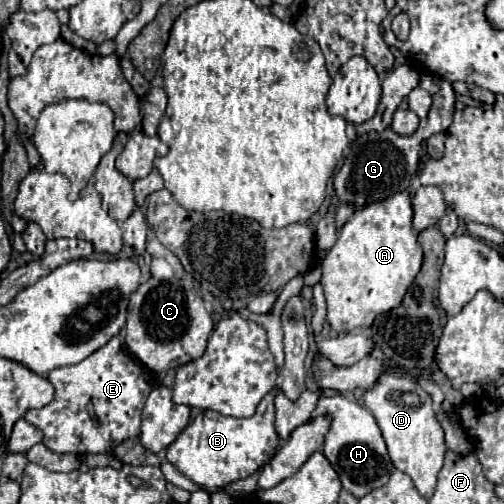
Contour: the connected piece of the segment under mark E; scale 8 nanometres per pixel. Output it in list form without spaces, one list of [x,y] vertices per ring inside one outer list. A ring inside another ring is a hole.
[[[113,336],[103,348],[79,364],[51,370],[47,378],[55,388],[55,398],[39,410],[29,410],[25,420],[45,434],[43,444],[53,452],[73,452],[77,456],[87,452],[111,454],[115,444],[139,436],[141,408],[151,392],[151,386],[143,378],[141,364],[125,350],[121,336]],[[91,406],[99,424],[95,424],[89,416]]]

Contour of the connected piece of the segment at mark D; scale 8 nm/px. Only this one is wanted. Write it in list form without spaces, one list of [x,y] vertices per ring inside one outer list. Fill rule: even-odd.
[[[383,372],[363,394],[365,408],[375,416],[385,438],[391,462],[397,470],[411,476],[415,488],[423,496],[431,496],[437,486],[437,474],[443,464],[447,446],[443,444],[443,428],[435,418],[431,396],[413,380]]]

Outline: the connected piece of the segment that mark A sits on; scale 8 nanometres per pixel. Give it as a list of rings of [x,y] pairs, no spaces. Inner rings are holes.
[[[397,192],[387,200],[367,204],[345,222],[337,244],[327,252],[321,264],[321,284],[327,298],[327,322],[335,332],[367,328],[377,314],[401,304],[407,288],[421,270],[423,250],[417,244],[417,232],[411,226],[411,192]]]

